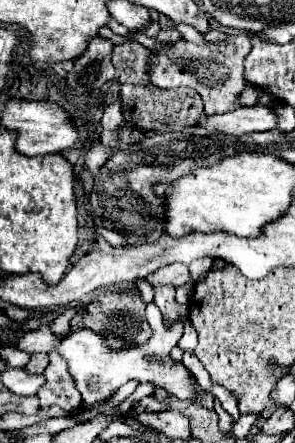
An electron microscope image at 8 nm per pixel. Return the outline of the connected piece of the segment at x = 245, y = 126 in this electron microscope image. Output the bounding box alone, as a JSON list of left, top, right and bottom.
[201,104,279,134]

